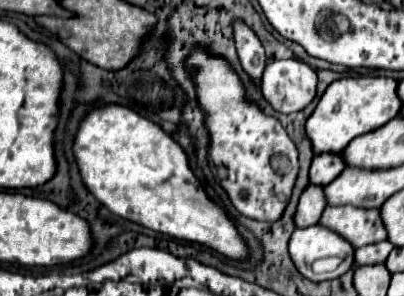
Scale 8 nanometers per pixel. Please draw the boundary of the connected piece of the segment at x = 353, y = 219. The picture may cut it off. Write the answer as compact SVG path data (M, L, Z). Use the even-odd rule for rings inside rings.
M326 206L318 226L340 234L352 248L386 240L386 230L380 220L380 210L362 210L354 206Z

